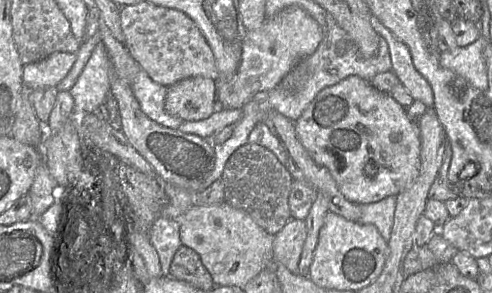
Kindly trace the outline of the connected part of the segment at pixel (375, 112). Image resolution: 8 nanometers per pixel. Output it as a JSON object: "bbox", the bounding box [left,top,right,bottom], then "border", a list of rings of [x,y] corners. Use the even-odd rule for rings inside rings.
{"bbox":[294,76,420,204],"border":[[[349,76],[321,90],[294,122],[295,132],[313,160],[331,172],[343,196],[355,204],[370,204],[398,195],[418,177],[420,170],[419,124],[412,123],[406,110],[388,93],[378,91],[370,82]]]}

